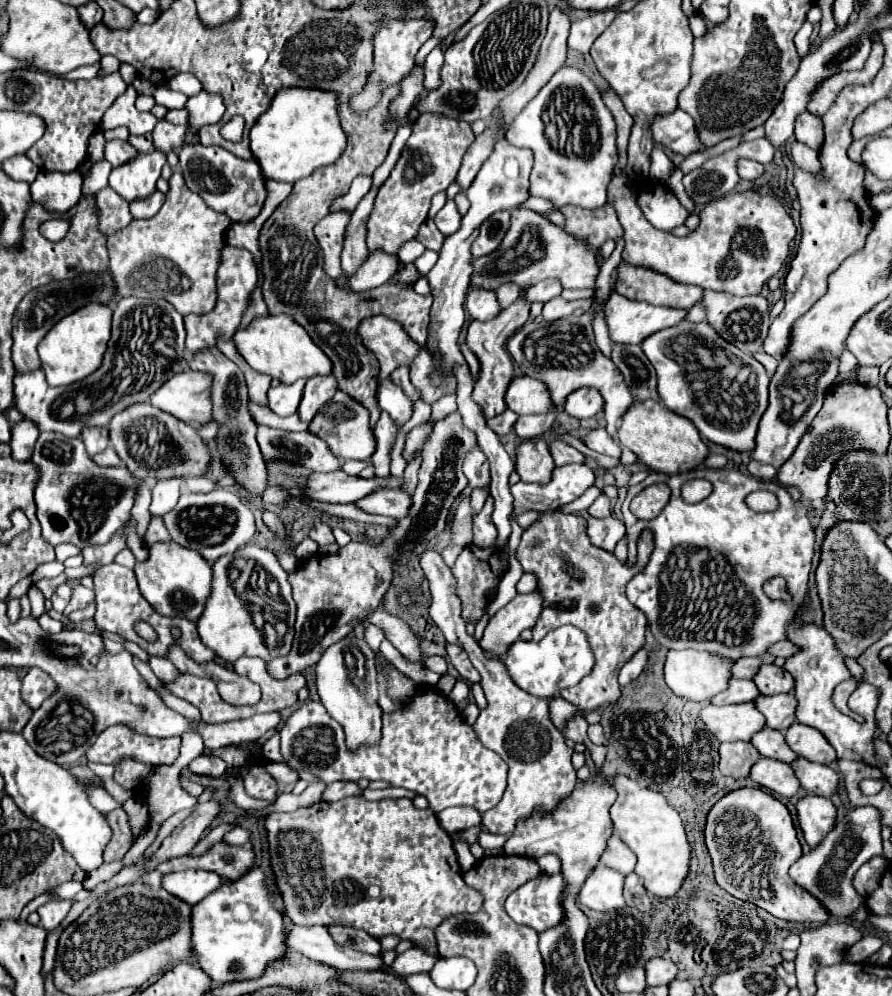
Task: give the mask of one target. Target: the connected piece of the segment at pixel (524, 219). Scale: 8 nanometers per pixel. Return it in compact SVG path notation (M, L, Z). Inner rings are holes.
M516 208L510 212L510 230L500 242L500 248L488 256L472 260L472 284L470 288L496 290L500 284L514 282L520 288L534 286L540 280L552 278L562 284L562 288L594 288L596 276L600 272L600 248L588 248L584 240L568 236L562 226L552 224L546 216L540 216L528 208Z

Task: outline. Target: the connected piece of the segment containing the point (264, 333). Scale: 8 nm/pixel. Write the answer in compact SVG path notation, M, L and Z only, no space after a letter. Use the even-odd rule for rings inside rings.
M286 314L256 318L248 326L248 330L238 330L234 334L234 342L238 352L254 370L278 378L282 384L294 384L300 378L310 380L312 376L332 374L332 360L324 356L324 350L320 350L320 346L308 336L308 332Z

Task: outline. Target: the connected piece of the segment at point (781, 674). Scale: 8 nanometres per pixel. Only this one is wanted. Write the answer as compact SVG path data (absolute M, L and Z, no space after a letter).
M764 664L760 668L760 672L754 676L754 682L760 688L760 694L764 694L764 696L792 692L792 688L794 688L792 674L774 664Z

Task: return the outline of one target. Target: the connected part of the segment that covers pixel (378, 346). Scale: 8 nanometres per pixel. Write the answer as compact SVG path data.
M372 316L366 318L360 328L358 334L362 336L364 344L376 352L378 360L380 360L380 380L386 378L392 370L400 368L404 364L404 356L408 354L408 366L412 364L416 352L420 352L420 344L416 344L406 330L402 328L402 324L396 324L394 320L388 320L386 316Z

